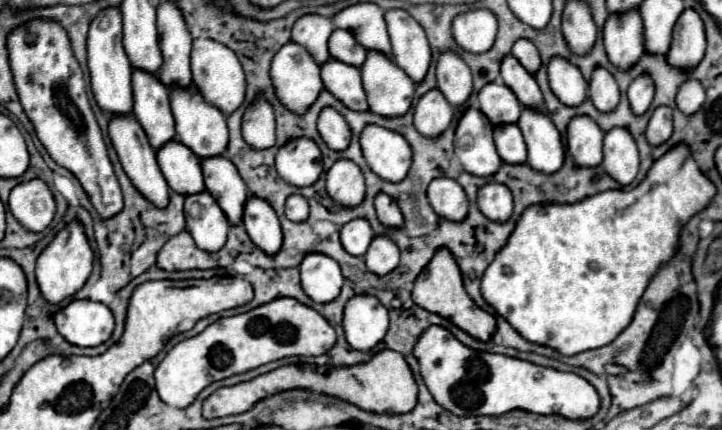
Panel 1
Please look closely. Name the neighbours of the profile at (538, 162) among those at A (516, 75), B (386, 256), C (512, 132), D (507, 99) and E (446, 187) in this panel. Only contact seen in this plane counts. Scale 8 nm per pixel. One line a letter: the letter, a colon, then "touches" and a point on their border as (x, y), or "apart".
A: touches (533, 108)
B: apart
C: touches (524, 141)
D: touches (519, 116)
E: apart

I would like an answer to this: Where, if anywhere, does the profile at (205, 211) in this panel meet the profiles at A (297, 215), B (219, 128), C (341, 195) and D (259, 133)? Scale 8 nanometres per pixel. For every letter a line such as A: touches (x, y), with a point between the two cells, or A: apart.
A: apart
B: apart
C: apart
D: apart

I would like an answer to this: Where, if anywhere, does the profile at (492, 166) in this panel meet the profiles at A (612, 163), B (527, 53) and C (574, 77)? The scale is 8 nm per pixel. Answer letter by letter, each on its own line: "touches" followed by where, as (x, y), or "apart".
A: apart
B: apart
C: apart

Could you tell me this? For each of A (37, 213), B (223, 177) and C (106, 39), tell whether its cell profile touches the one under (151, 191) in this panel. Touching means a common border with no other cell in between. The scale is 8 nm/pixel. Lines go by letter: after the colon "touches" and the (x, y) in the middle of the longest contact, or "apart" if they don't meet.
A: apart
B: apart
C: touches (121, 115)

